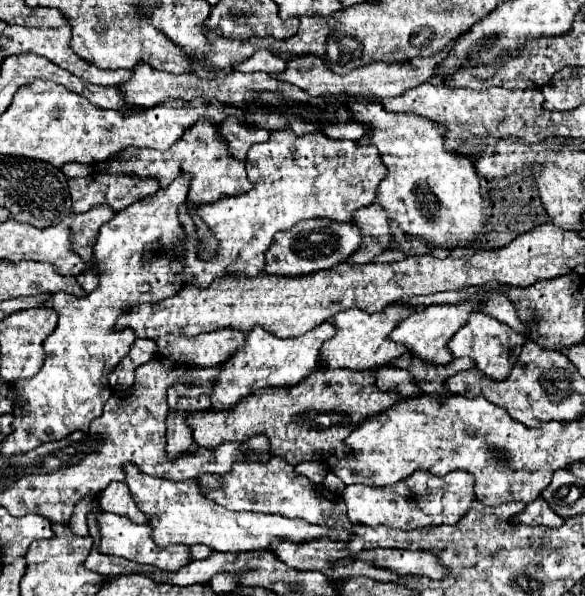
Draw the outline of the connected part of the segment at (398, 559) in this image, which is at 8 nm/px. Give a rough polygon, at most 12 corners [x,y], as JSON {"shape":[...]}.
{"shape":[[374,549],[358,559],[398,575],[442,579],[430,551]]}

